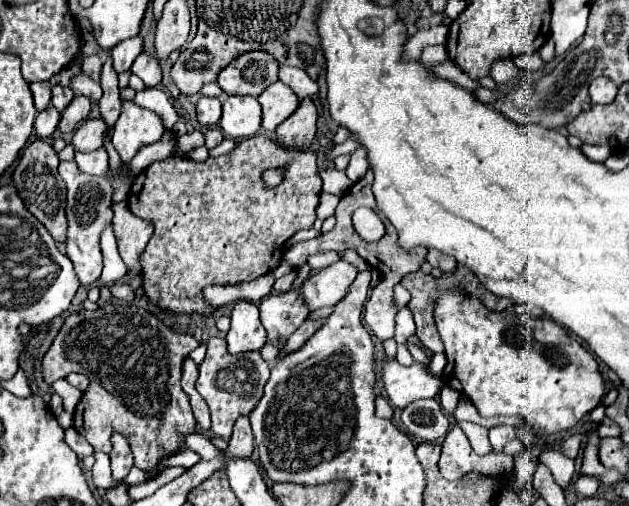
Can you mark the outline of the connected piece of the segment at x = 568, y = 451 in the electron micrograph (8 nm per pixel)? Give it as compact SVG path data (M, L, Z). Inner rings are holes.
M578 432L576 436L570 436L570 438L562 444L564 454L570 456L570 458L576 458L576 454L578 454L578 450L580 450L580 440L582 440L582 434L580 434L580 432Z

